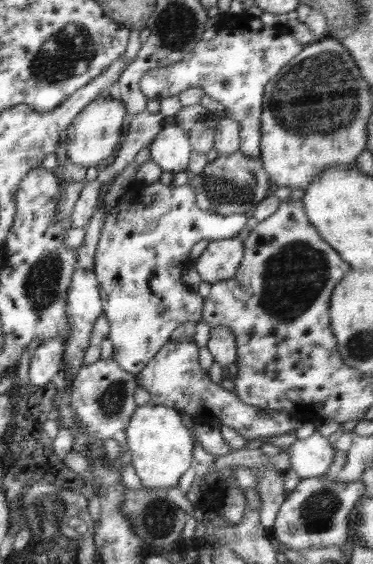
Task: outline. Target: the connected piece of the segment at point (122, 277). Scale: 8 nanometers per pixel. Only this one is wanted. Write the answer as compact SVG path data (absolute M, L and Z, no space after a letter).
M152 182L141 190L131 190L119 204L111 209L101 228L94 257L94 272L99 284L104 318L109 326L108 339L113 345L112 357L125 371L136 375L171 339L171 333L183 322L202 319L203 298L195 294L182 281L183 270L190 263L192 247L208 238L215 241L235 237L245 228L247 214L221 216L201 210L196 205L195 189L189 183L183 186L165 186Z

